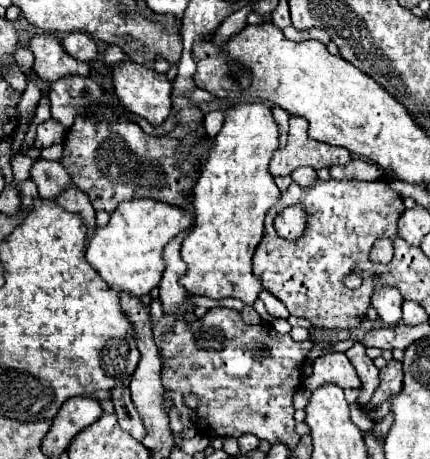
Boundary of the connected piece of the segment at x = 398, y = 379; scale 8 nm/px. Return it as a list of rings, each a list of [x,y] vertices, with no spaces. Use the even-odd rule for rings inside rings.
[[[391,360],[387,362],[387,366],[381,370],[381,386],[377,388],[377,392],[371,398],[371,408],[381,406],[387,398],[395,396],[401,392],[403,386],[403,370],[401,370],[401,362]]]

